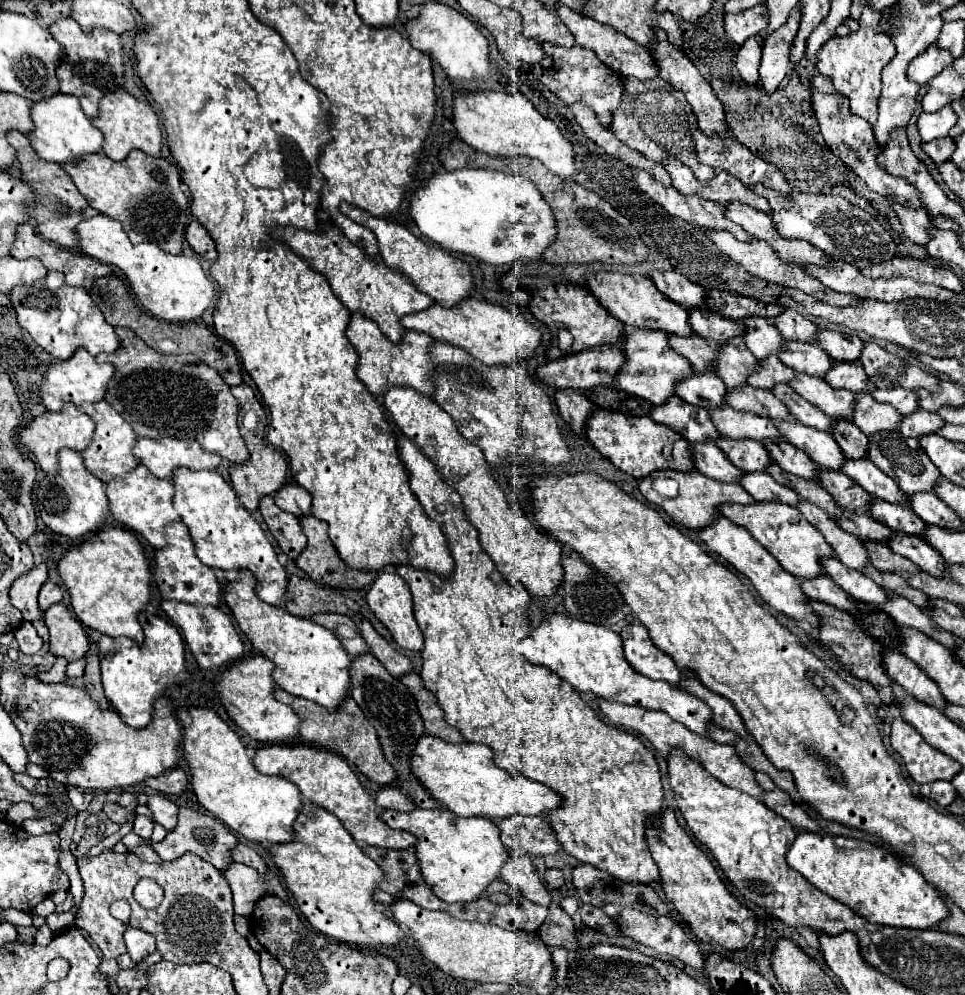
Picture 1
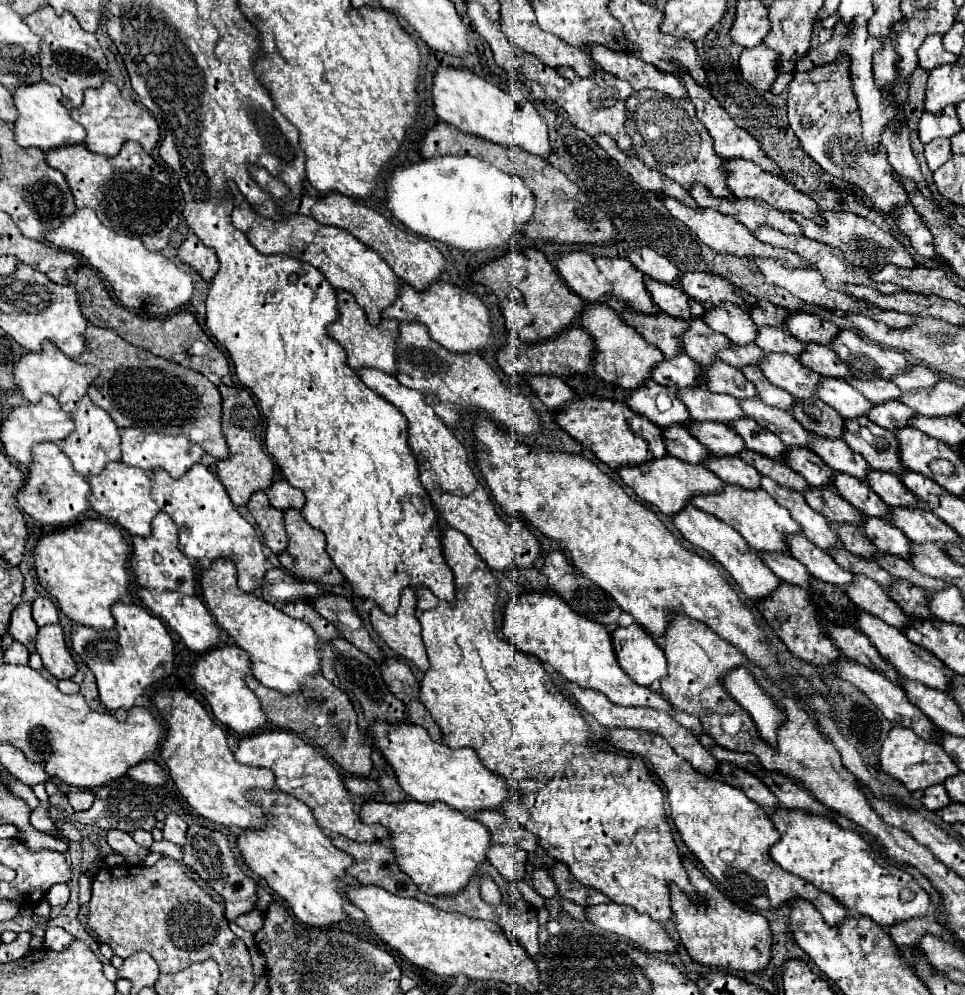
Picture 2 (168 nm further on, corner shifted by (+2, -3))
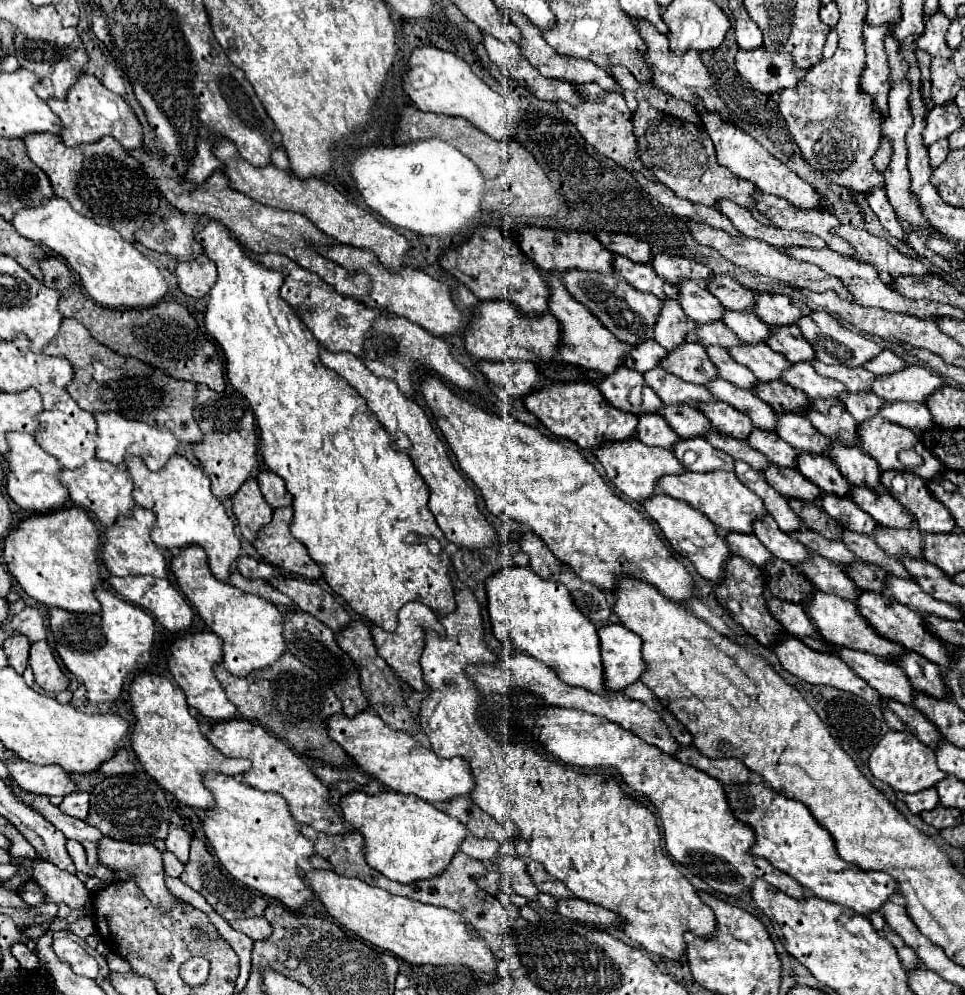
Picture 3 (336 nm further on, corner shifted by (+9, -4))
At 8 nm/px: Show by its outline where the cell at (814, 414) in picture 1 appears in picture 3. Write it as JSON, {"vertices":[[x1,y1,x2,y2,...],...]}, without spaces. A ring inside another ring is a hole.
{"vertices":[[709,345,705,349,707,349,707,357,711,359,711,363,719,369,721,379,725,379,741,389,753,389,757,385,755,375,747,367,733,361,733,357,725,349,719,349,717,345]]}

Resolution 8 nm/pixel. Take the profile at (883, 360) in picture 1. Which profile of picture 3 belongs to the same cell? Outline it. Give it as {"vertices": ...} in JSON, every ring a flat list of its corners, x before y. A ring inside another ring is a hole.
{"vertices":[[815,309,809,315,803,315,797,321,803,337,809,341,809,345,815,349,815,357,827,365,847,365,847,367,861,367,865,361,869,361,871,357,875,357,881,351,881,345,877,345,875,341,843,327,835,317,831,317,829,313]]}

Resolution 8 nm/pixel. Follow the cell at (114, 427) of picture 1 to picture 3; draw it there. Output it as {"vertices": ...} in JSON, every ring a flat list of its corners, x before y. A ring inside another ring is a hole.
{"vertices":[[63,393,51,409,43,409,43,413,39,413,39,421,41,421,41,427,39,427,39,433,35,433,37,445,41,445,43,451,53,455,61,463,61,467,75,469,75,467,85,465,87,461,95,459,97,423,93,419,93,415,79,409,79,405,75,401,71,401,71,397,67,393]]}

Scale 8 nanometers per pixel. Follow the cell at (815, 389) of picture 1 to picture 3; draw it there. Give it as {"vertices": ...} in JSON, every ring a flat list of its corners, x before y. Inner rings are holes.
{"vertices":[[743,343,727,351,731,351,731,357,737,363,749,367,759,381,775,381,781,377,779,373,789,367,789,361,781,353,775,353,773,349,769,349,767,343,763,345]]}

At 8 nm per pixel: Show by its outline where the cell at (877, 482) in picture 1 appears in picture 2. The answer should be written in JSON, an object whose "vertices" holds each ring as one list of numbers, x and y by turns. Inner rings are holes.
{"vertices":[[816,438,810,442,810,450,822,456,834,472,842,472,848,476,854,476,858,480,866,480,866,472,870,472,870,466,862,456,852,452,844,440,826,440,826,438]]}

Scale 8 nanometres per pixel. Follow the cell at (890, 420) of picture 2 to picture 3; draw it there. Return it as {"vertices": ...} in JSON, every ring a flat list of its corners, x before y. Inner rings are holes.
{"vertices":[[843,393,843,397,839,397,839,401,843,401,845,409,859,423,875,417,879,413,879,407,883,405,883,399,877,397,875,393]]}

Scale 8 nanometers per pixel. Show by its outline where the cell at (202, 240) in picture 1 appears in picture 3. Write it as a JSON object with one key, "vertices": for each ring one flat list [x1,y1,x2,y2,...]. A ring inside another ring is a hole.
{"vertices":[[199,255,195,261,177,263,179,289,189,297,205,297,217,281,217,267,207,255]]}

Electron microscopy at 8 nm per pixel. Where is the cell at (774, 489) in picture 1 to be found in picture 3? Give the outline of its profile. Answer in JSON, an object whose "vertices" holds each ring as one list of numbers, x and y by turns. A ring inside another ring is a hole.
{"vertices":[[703,437,681,439,679,443,675,443,673,453,675,453,675,457,677,457,679,461,683,461,685,451,689,451,689,449,697,453,697,461,691,463,691,465,687,465,685,469,689,469,689,471,703,471,703,473,705,473,705,471,715,471,715,469,733,471,733,459,731,459,727,453,711,447]]}

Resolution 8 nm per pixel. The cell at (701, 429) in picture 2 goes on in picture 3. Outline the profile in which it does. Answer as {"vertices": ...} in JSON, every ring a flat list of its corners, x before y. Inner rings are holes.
{"vertices":[[661,405,659,415,679,437,701,437,709,429,707,417,693,405]]}

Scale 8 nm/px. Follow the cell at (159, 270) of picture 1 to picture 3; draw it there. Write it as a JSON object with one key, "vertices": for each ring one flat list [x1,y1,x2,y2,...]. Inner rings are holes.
{"vertices":[[61,197,41,201,37,207,19,209,11,223,25,239,45,245,61,255,69,269,75,271,89,297,103,307,151,307,167,293,167,283,159,269,143,253,139,253,133,243,123,241,123,237,109,225,97,225,89,217,83,217]]}

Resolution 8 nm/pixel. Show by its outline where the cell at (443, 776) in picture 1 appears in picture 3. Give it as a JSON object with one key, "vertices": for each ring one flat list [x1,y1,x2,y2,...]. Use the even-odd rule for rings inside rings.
{"vertices":[[365,709,363,713,357,713,351,719,343,713,337,713,335,717,327,719,327,731,329,737,337,741,365,773,369,773,393,791,417,795,427,803,437,803,449,801,459,795,469,795,473,789,473,775,469,773,469,763,465,759,437,757,431,749,423,747,411,735,385,725,381,717,371,709]]}

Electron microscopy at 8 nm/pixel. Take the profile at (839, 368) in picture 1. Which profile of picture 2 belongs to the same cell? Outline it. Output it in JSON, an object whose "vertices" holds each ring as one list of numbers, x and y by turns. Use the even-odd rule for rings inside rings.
{"vertices":[[806,344,804,352,800,356,800,362,806,368,810,368,826,378,850,378,852,376,848,364,842,364,838,354,830,346]]}

